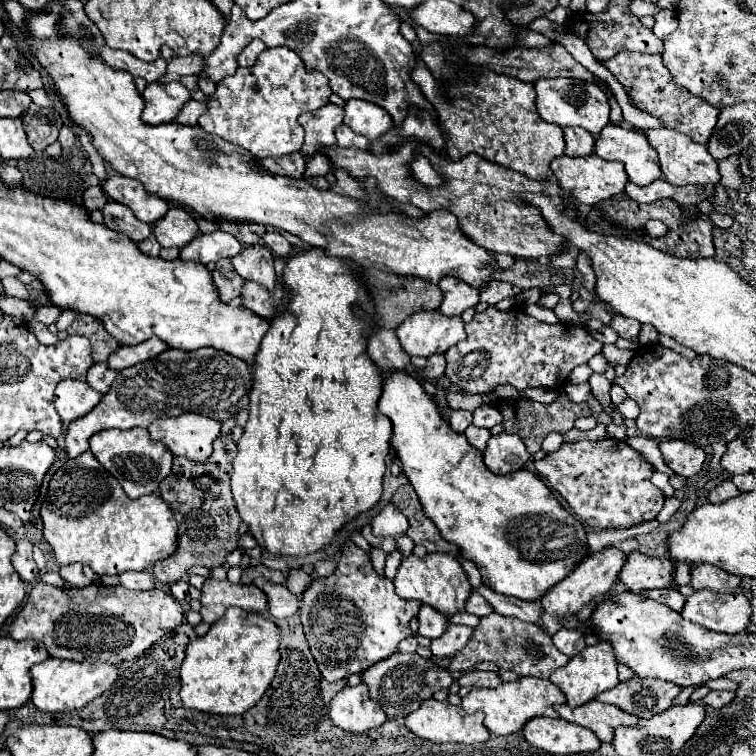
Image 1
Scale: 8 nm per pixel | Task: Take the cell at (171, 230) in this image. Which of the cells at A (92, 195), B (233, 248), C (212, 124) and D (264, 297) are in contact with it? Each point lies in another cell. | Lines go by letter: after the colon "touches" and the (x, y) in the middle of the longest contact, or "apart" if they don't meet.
A: apart
B: touches (190, 240)
C: apart
D: apart

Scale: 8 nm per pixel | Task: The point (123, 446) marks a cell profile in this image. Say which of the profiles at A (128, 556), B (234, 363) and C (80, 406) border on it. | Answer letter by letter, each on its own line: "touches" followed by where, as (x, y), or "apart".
A: touches (117, 479)
B: touches (113, 428)
C: apart

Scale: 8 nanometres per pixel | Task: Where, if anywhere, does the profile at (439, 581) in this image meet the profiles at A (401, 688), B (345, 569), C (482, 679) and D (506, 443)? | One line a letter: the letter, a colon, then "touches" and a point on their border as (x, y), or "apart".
A: apart
B: touches (403, 597)
C: apart
D: apart

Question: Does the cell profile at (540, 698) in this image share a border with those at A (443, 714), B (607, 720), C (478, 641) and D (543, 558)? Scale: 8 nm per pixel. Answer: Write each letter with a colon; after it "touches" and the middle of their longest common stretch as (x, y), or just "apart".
A: touches (475, 713)
B: touches (556, 709)
C: touches (534, 677)
D: apart

